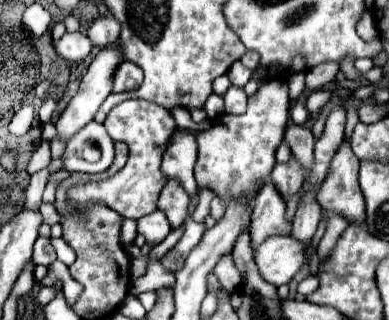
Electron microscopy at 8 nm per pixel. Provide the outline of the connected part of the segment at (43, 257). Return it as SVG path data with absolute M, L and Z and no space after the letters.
M37 238L35 248L33 248L33 264L49 266L55 260L57 260L57 256L55 256L55 250L53 250L49 238Z

